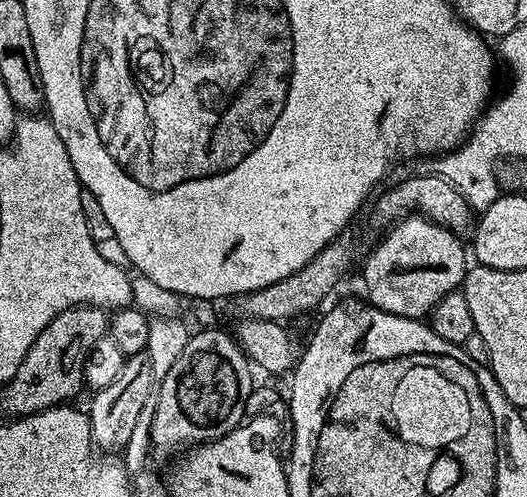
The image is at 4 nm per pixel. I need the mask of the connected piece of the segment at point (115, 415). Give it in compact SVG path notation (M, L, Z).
M148 353L130 354L123 364L123 372L115 376L115 381L107 384L105 390L96 391L92 395L93 403L87 406L89 427L93 437L93 445L98 451L124 451L127 440L131 440L131 431L139 420L139 412L143 412L143 404L154 393L153 362Z

